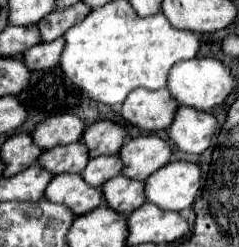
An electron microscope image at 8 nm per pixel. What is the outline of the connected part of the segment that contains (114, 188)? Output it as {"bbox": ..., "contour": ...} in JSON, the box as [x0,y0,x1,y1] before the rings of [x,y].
{"bbox":[101,175,143,215],"contour":[[[117,175],[101,185],[105,205],[113,211],[127,215],[143,203],[143,183]]]}

